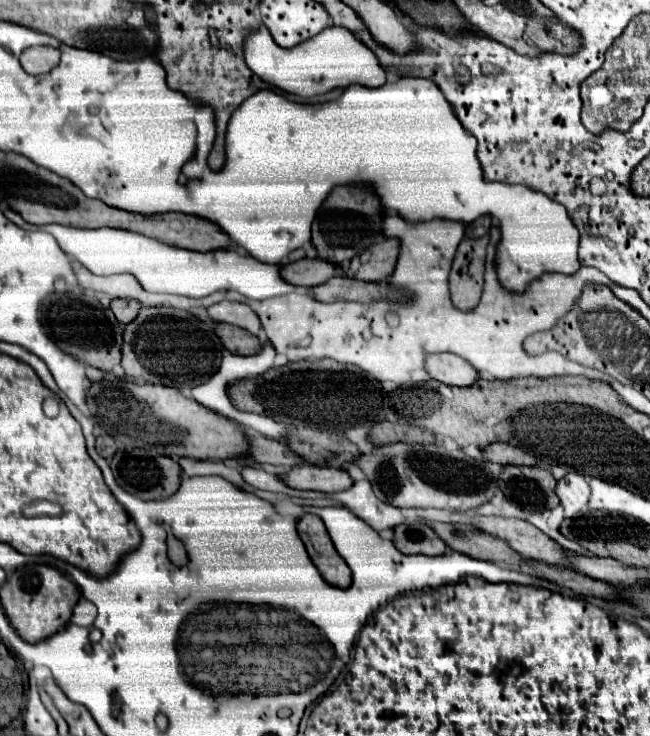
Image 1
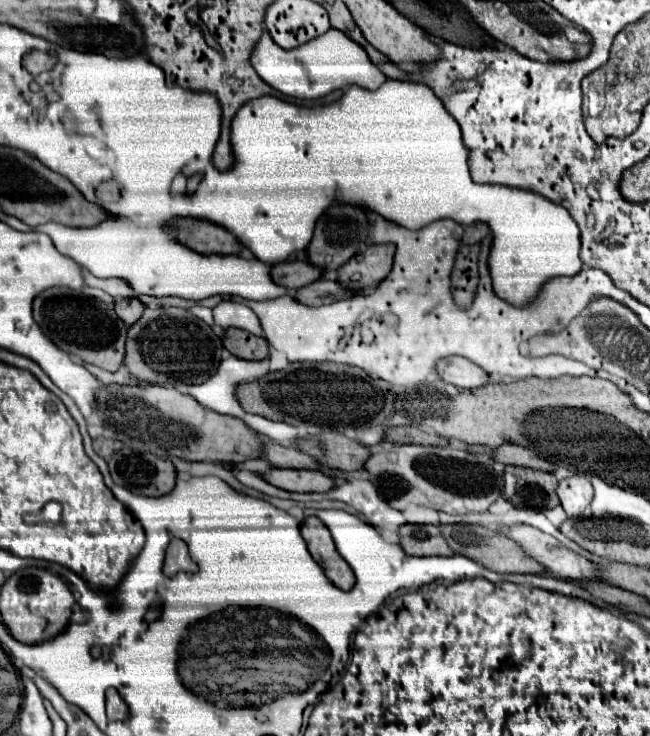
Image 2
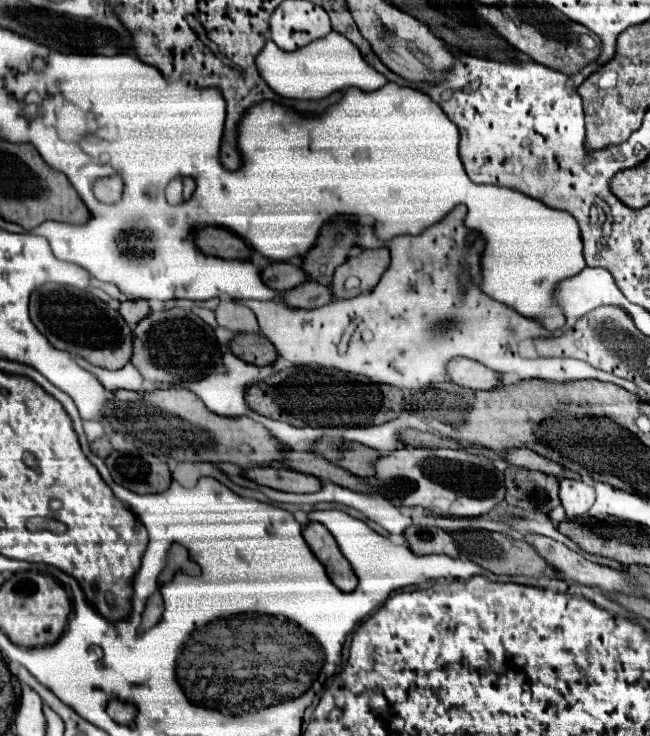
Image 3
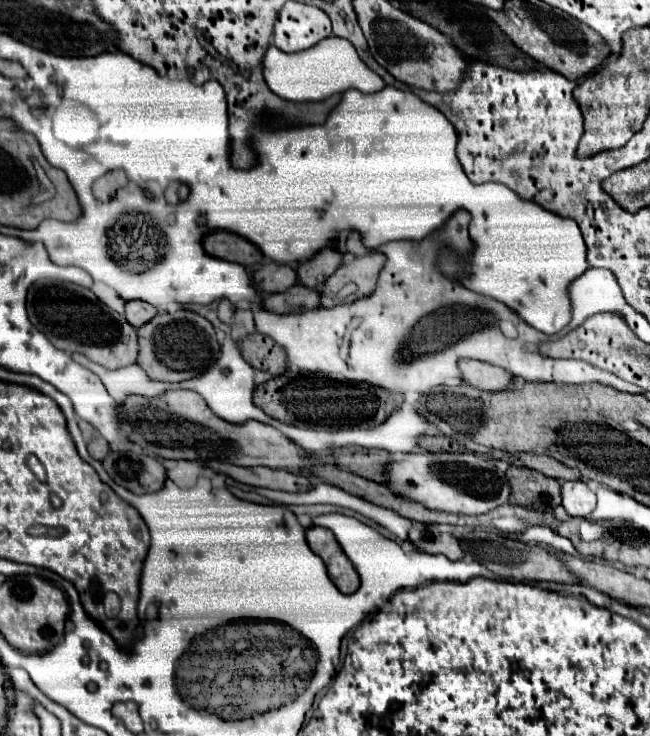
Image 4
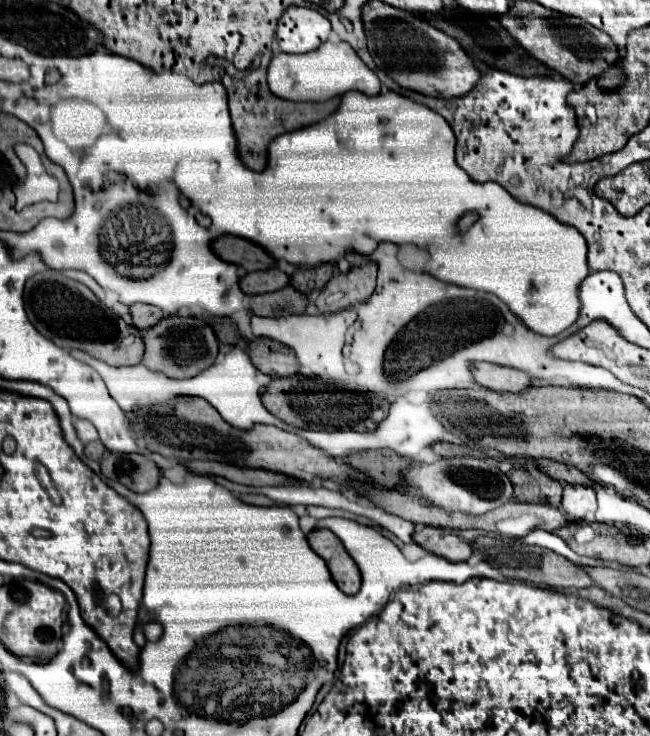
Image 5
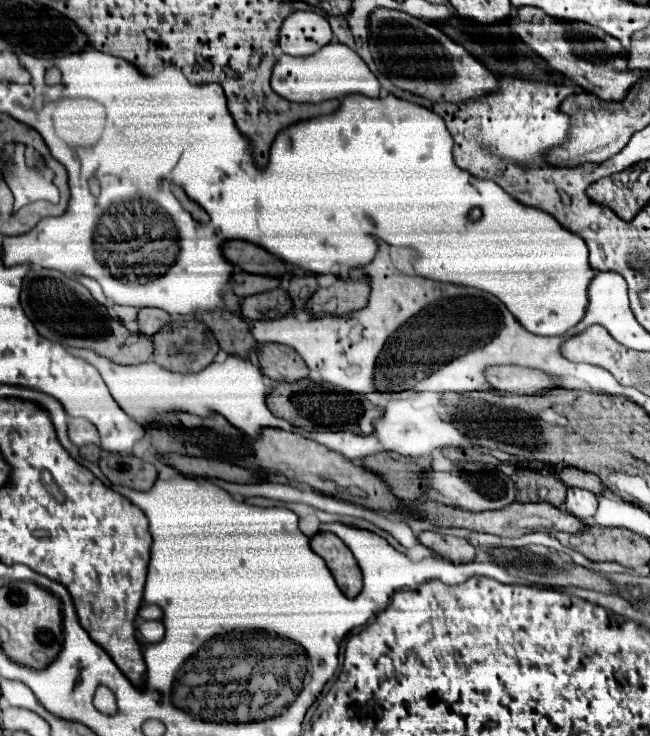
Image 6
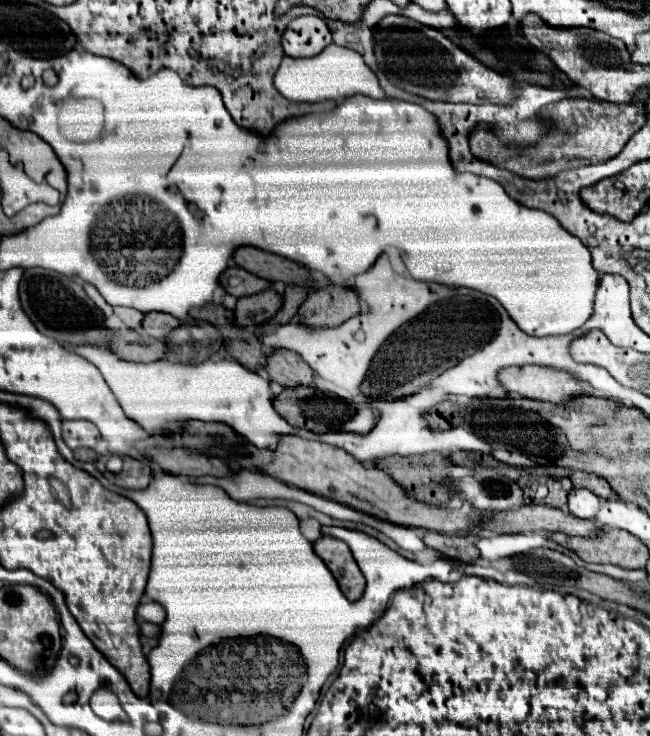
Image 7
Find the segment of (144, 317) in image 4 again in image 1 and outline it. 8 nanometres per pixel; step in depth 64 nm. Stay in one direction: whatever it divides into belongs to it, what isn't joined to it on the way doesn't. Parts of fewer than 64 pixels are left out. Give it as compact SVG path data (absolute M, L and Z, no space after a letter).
M114 298L110 308L122 324L130 324L140 312L140 302L138 300L128 300L128 298Z

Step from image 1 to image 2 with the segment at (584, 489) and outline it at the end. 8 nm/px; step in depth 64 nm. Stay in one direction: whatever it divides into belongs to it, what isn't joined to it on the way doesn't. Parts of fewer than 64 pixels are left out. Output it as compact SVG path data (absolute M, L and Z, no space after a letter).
M570 476L558 484L558 498L568 518L580 518L588 514L594 490L584 476Z

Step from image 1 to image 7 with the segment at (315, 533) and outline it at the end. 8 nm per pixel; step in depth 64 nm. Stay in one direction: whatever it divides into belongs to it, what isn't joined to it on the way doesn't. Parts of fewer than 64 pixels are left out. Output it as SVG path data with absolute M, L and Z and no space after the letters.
M322 536L318 542L314 542L314 550L338 580L344 596L350 602L360 600L360 596L364 594L366 582L348 544L332 536Z

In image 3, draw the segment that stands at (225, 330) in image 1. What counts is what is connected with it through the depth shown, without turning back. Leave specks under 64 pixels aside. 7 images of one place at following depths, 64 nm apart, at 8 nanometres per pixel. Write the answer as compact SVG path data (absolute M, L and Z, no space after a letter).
M238 334L232 342L232 352L254 366L270 366L276 362L276 348L262 334Z

